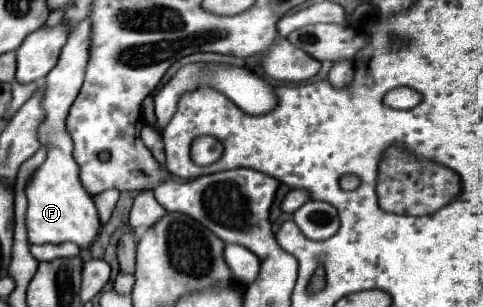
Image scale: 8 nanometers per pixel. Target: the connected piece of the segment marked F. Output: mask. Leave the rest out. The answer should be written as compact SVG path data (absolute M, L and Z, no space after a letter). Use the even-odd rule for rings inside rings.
M84 19L68 37L66 45L62 47L60 59L56 67L46 75L46 95L44 95L44 111L46 119L40 125L40 143L48 147L48 157L42 163L42 167L34 173L34 179L26 187L28 197L28 213L26 213L26 229L28 229L28 241L34 245L60 245L60 243L76 243L80 249L90 249L96 241L96 235L102 227L96 205L92 197L86 193L80 181L80 167L76 165L72 157L74 143L70 135L66 133L66 115L70 105L74 103L82 83L84 83L84 71L90 59L90 21Z

